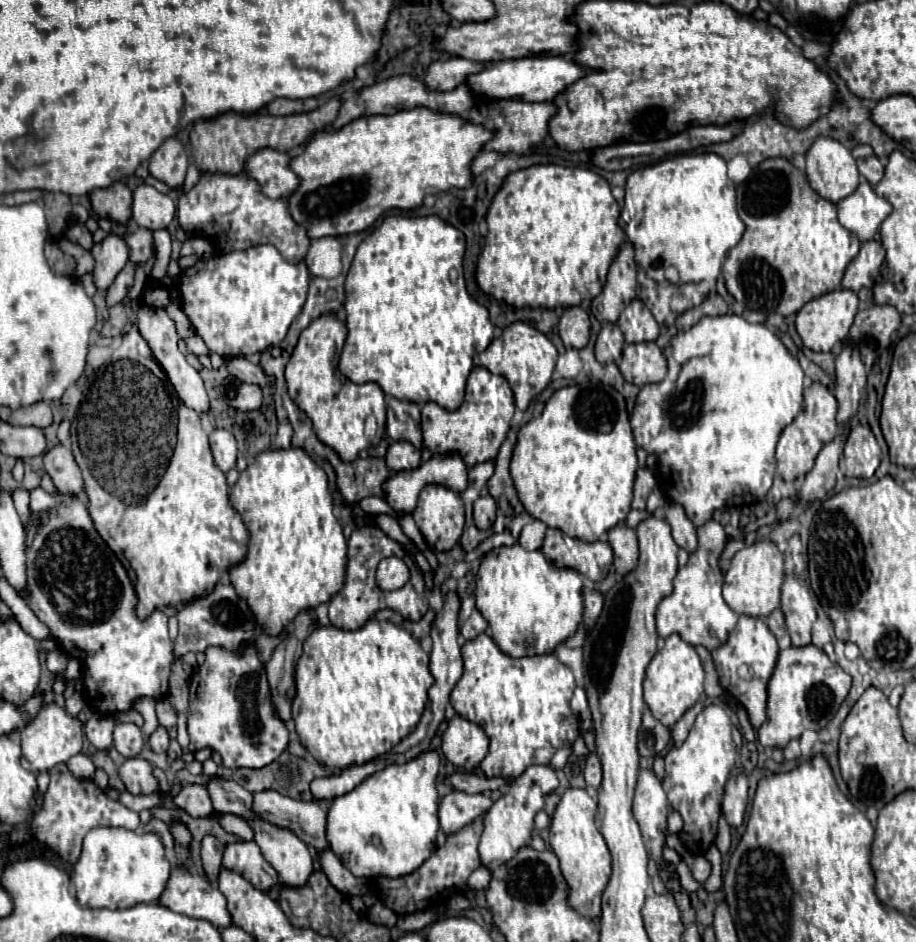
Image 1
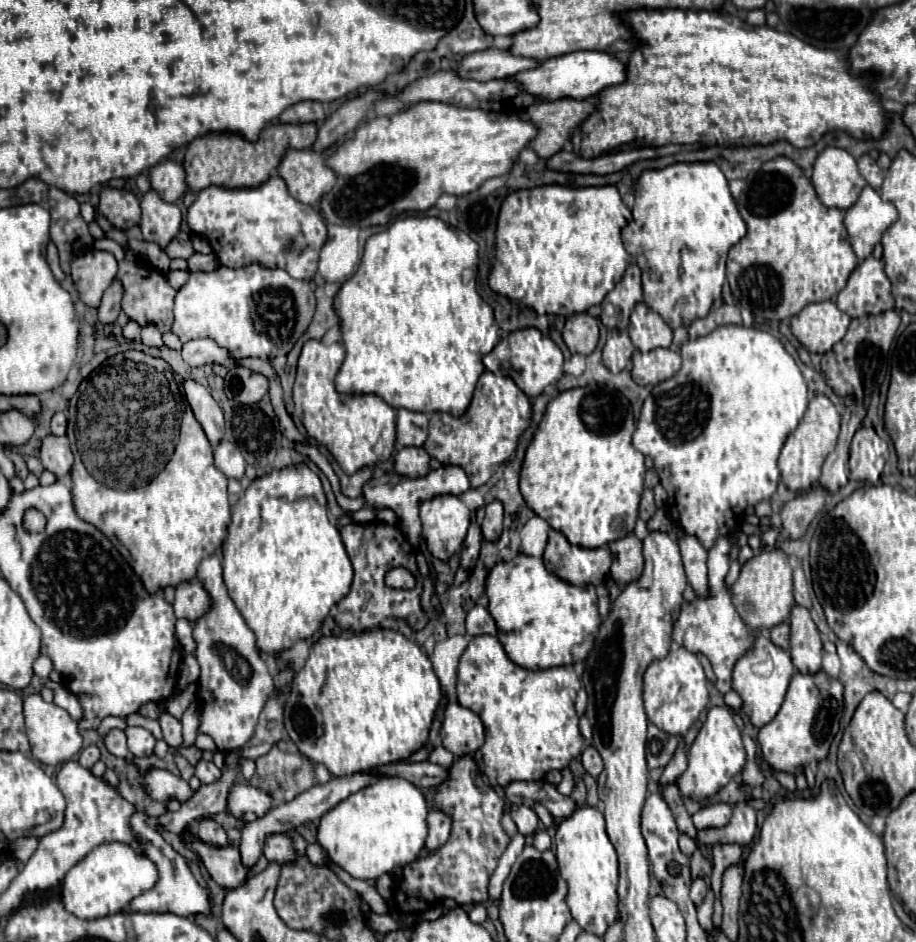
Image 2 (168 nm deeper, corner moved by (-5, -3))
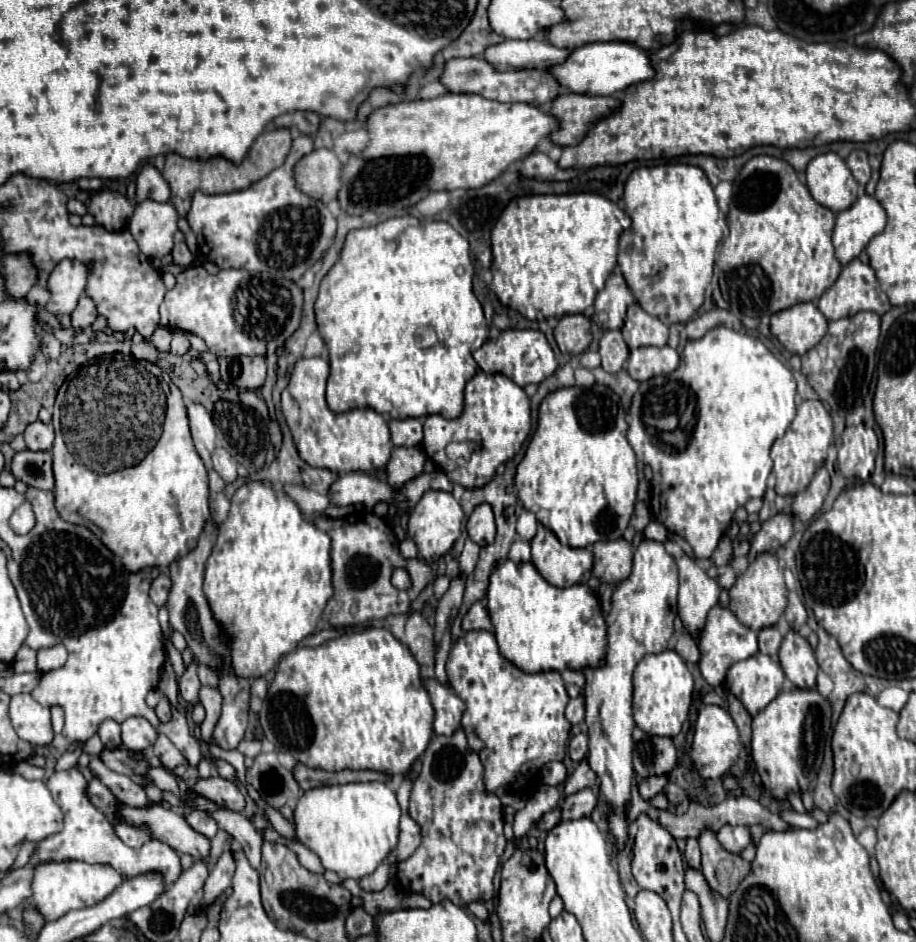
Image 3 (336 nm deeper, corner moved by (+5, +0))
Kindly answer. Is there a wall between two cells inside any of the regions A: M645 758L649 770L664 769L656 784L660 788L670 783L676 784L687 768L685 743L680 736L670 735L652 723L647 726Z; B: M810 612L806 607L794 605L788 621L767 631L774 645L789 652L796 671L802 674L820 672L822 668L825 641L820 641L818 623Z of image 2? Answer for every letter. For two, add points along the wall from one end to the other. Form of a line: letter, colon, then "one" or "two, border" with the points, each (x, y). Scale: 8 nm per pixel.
A: two, border (681, 739), (672, 757), (662, 767)
B: two, border (788, 621), (790, 627), (789, 651)

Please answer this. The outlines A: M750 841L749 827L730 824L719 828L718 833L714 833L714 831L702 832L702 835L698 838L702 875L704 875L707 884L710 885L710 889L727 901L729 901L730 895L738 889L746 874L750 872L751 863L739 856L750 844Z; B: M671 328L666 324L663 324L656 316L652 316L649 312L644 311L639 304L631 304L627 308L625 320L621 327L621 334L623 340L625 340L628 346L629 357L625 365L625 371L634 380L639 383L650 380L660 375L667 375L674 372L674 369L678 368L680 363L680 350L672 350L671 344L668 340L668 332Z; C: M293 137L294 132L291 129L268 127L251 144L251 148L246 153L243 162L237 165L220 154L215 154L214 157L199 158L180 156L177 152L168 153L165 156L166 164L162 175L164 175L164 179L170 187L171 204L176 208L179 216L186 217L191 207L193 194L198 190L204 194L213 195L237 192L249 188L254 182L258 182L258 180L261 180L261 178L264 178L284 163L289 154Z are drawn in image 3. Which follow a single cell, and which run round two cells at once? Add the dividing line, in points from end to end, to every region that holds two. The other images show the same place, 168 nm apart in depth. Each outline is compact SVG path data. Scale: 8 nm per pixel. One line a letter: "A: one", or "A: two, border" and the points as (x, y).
A: two, border (716, 833), (716, 839), (722, 846), (728, 851), (738, 854)
B: two, border (668, 343), (661, 346), (645, 345), (630, 350)
C: one

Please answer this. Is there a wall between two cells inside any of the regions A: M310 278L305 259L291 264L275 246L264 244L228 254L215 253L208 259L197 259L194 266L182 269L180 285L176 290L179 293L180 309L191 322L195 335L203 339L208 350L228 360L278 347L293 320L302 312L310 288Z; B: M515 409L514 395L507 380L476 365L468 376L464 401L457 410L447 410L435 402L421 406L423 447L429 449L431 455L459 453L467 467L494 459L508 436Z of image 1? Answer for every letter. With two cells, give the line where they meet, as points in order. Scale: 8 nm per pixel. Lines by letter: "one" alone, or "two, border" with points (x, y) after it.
A: one
B: one

